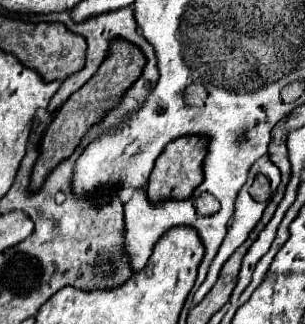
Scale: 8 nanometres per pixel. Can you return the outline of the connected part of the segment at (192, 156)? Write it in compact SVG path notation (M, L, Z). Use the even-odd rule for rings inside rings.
M186 135L170 141L162 155L156 159L154 169L148 181L148 199L164 201L164 199L188 199L192 191L203 181L203 161L208 153L208 141L202 135Z

